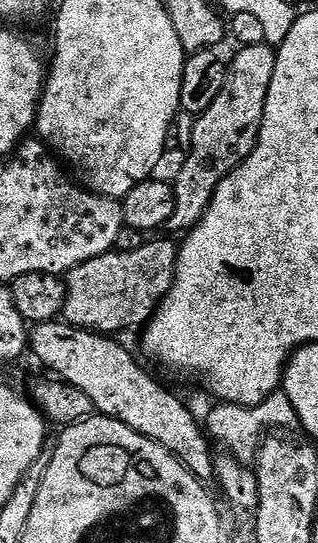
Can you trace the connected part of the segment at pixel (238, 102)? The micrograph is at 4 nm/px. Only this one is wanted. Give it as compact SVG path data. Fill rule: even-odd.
M246 43L234 55L230 74L224 83L224 91L216 95L216 103L208 107L194 122L192 147L186 154L184 171L174 182L176 211L172 211L169 232L185 234L200 223L202 216L216 195L216 187L233 169L240 167L258 142L264 119L264 107L268 103L268 87L272 87L272 75L276 71L278 54L275 46L265 43Z

